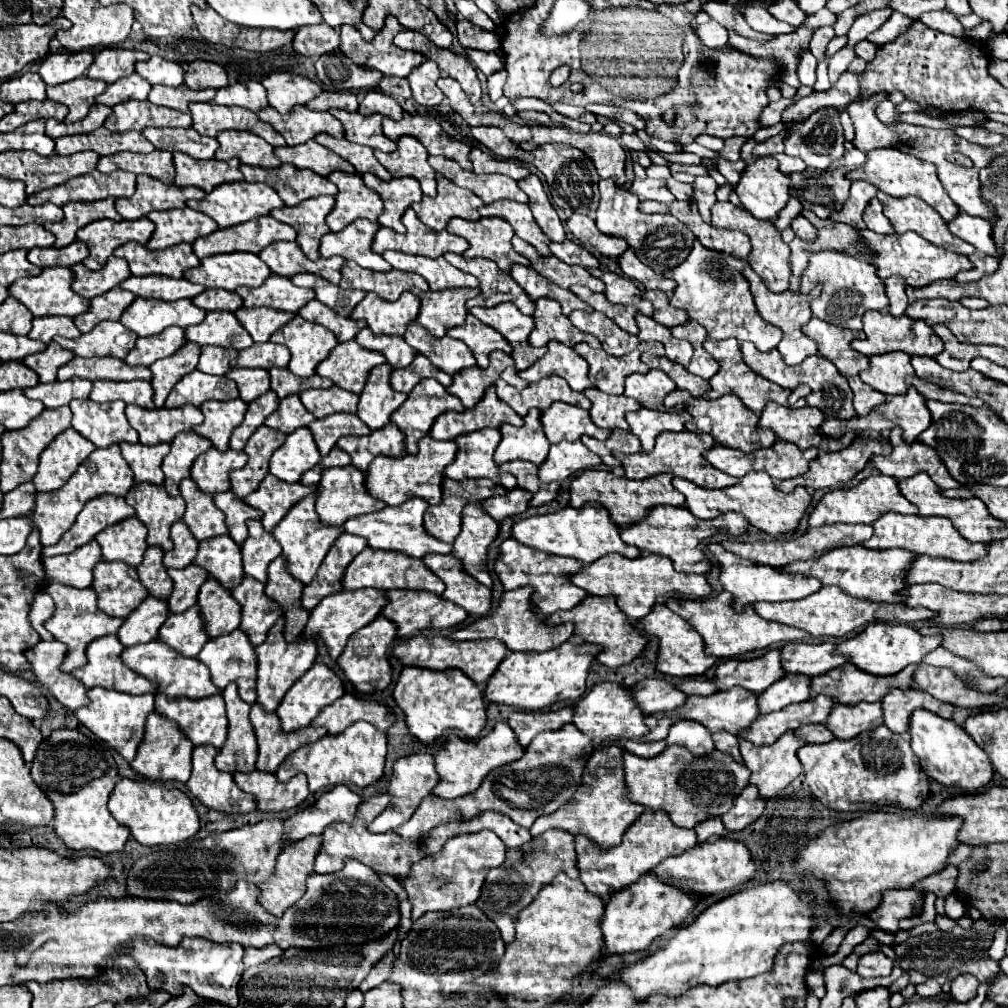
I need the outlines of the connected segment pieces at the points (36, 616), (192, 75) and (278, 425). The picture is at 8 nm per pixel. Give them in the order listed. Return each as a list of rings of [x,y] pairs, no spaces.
[[[39,589],[33,597],[33,601],[29,603],[29,623],[43,641],[53,640],[53,635],[47,633],[47,629],[43,627],[43,621],[51,615],[51,611],[53,611],[53,599],[49,597],[49,593],[45,589]]]
[[[193,61],[185,73],[185,85],[191,89],[221,89],[229,85],[227,71],[211,61]]]
[[[293,395],[293,397],[285,397],[277,411],[271,413],[267,419],[265,419],[265,425],[271,427],[271,429],[277,429],[277,431],[283,431],[285,435],[293,433],[295,429],[299,427],[307,427],[315,417],[311,413],[307,413],[307,409],[301,405],[299,397]]]

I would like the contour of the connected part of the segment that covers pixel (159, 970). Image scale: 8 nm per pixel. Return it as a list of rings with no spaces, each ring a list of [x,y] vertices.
[[[189,939],[181,941],[177,949],[165,949],[165,945],[153,945],[153,941],[141,941],[137,949],[133,949],[133,959],[137,961],[139,969],[145,973],[147,983],[151,989],[167,991],[175,995],[175,985],[191,987],[199,997],[205,997],[209,1001],[217,1001],[229,1007],[237,1007],[239,997],[239,981],[243,975],[243,953],[245,947],[239,943],[219,945],[205,939]]]

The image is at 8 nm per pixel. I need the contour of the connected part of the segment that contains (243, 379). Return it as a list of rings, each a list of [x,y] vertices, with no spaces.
[[[231,369],[227,377],[237,383],[239,397],[245,403],[251,403],[269,391],[269,373],[265,369]]]

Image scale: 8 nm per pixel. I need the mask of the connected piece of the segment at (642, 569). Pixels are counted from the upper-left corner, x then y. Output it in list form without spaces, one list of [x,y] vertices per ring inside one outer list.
[[[609,553],[601,557],[601,561],[595,561],[595,571],[583,569],[571,575],[569,581],[585,589],[589,595],[613,595],[617,599],[619,609],[629,619],[645,617],[657,601],[663,601],[665,595],[671,595],[671,593],[679,593],[683,597],[709,597],[711,595],[711,587],[705,575],[677,573],[673,569],[673,563],[661,555],[641,555],[635,559],[629,559],[619,553]]]

